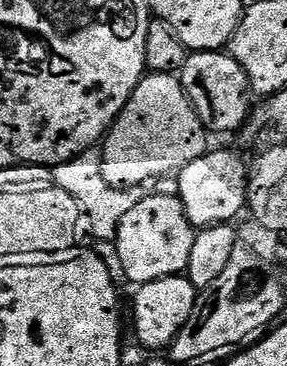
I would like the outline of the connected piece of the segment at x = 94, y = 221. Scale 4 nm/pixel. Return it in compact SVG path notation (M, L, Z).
M87 149L79 156L67 160L63 164L52 167L54 174L54 187L65 190L78 202L80 211L85 215L86 221L94 234L96 241L114 241L117 226L121 219L133 210L134 206L143 202L149 196L155 196L158 179L147 178L143 183L129 189L117 189L105 182L102 166L102 155L96 149Z

